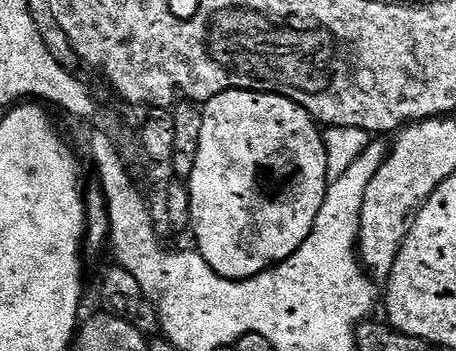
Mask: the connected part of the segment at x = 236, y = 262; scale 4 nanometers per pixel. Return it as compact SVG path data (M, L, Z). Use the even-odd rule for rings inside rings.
M227 91L209 99L202 110L212 131L216 131L216 127L220 127L220 131L244 131L244 139L236 139L236 135L232 135L232 139L228 139L228 143L220 143L220 147L224 147L224 151L232 151L232 159L236 159L240 167L256 171L252 191L256 191L256 195L264 195L264 199L236 203L236 211L240 211L240 215L200 215L200 211L196 211L190 224L190 231L196 234L194 247L214 273L227 279L249 279L290 258L302 241L310 237L318 209L322 209L322 201L328 192L324 136L306 109L281 95L265 95L262 91ZM248 147L252 147L252 163L248 163Z

